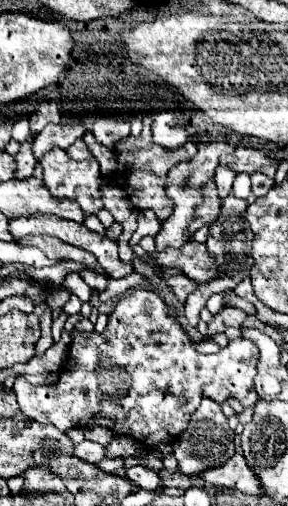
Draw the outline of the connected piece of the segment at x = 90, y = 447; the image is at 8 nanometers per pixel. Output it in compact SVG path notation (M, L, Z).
M81 442L81 444L75 444L73 446L73 456L77 456L79 460L85 460L89 464L97 464L99 460L105 458L105 448L97 442Z

